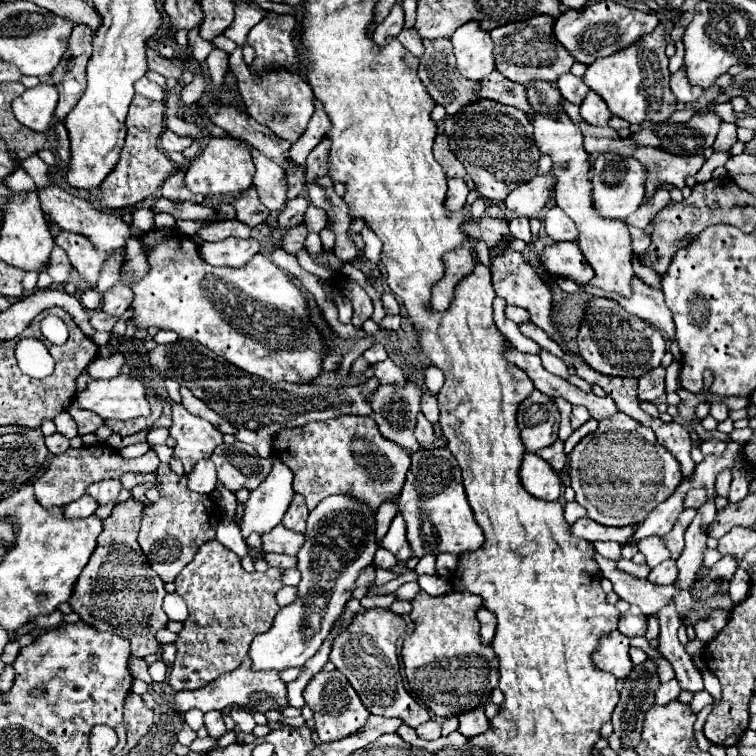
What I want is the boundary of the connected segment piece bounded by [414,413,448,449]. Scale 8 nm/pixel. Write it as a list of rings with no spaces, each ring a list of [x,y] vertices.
[[[424,413],[418,417],[418,423],[416,423],[416,431],[414,431],[418,443],[422,449],[436,449],[436,447],[446,447],[446,437],[436,437],[434,435],[434,429],[432,429],[432,423],[424,417]]]

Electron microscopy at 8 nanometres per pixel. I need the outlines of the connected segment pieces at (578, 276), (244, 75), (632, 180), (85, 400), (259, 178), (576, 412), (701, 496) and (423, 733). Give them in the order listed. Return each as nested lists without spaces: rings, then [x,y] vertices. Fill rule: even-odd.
[[[554,243],[546,247],[540,263],[552,277],[568,277],[576,283],[588,283],[594,277],[594,269],[584,259],[578,243]]]
[[[250,69],[236,75],[240,97],[244,99],[246,111],[266,125],[270,131],[280,133],[280,139],[296,143],[306,131],[306,125],[314,113],[314,93],[302,75],[294,71],[268,71],[264,77],[252,77]]]
[[[602,153],[596,157],[592,167],[592,183],[594,183],[594,203],[596,211],[608,219],[626,219],[630,213],[634,213],[642,199],[644,199],[644,183],[646,183],[646,167],[634,159],[634,157],[622,157],[618,153]]]
[[[130,375],[90,381],[86,391],[82,391],[76,399],[82,409],[94,411],[104,421],[130,421],[150,415],[146,387],[140,379]]]
[[[252,149],[252,159],[256,167],[252,185],[256,187],[258,197],[270,211],[280,211],[286,205],[286,191],[288,191],[288,179],[284,169],[272,163],[272,159],[260,155],[256,149]]]
[[[573,406],[570,417],[573,430],[578,429],[580,425],[584,425],[588,419],[590,419],[590,415],[588,415],[588,409],[584,409],[582,406]]]
[[[690,489],[686,495],[684,495],[684,509],[692,507],[692,509],[698,509],[702,507],[706,501],[706,493],[704,489]]]
[[[428,721],[428,723],[420,725],[420,727],[416,729],[416,733],[418,733],[418,737],[422,737],[422,739],[426,739],[426,741],[434,741],[434,739],[440,737],[440,723]]]

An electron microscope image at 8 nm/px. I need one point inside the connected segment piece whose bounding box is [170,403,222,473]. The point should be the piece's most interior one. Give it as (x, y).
(196, 439)

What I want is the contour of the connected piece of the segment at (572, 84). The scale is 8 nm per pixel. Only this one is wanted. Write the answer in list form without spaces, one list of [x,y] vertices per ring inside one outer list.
[[[566,73],[566,75],[560,75],[560,79],[556,81],[558,89],[562,91],[564,99],[575,105],[580,106],[586,93],[590,90],[584,83],[583,77],[574,76],[572,73]]]

